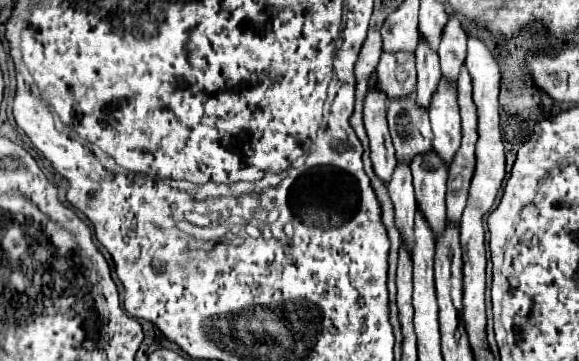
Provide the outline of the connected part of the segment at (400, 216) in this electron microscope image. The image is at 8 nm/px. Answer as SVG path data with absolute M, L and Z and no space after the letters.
M398 162L392 174L392 180L388 184L390 198L394 202L394 216L396 216L396 226L406 238L408 246L412 246L412 224L414 224L414 212L416 212L416 196L414 196L414 186L412 186L412 172L410 164Z

